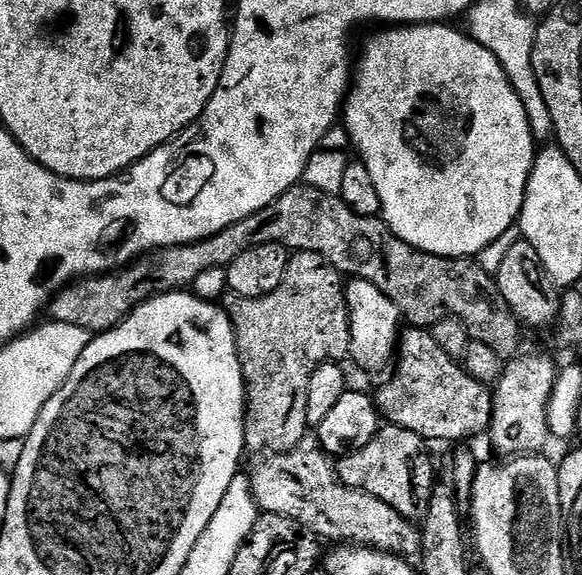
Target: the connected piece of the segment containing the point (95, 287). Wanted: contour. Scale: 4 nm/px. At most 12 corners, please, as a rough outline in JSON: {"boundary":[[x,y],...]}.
{"boundary":[[305,183],[208,239],[156,249],[50,298],[107,333],[269,241],[380,287],[411,326],[456,317],[519,356],[491,274],[399,239]]}

